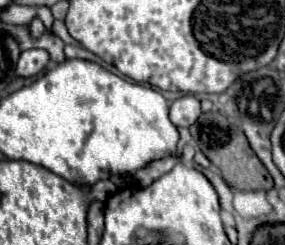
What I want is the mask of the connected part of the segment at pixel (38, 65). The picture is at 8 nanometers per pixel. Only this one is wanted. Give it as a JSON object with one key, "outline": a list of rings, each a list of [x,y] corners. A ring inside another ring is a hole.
{"outline":[[[28,49],[22,51],[18,67],[16,67],[16,75],[18,77],[34,77],[40,71],[44,71],[50,63],[50,55],[44,49]]]}

